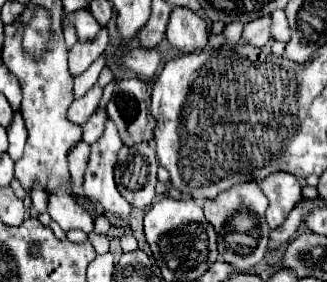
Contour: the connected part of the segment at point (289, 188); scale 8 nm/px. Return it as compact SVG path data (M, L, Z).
M271 173L261 181L261 191L269 199L269 207L265 219L271 229L279 227L291 209L303 199L301 185L291 173Z

